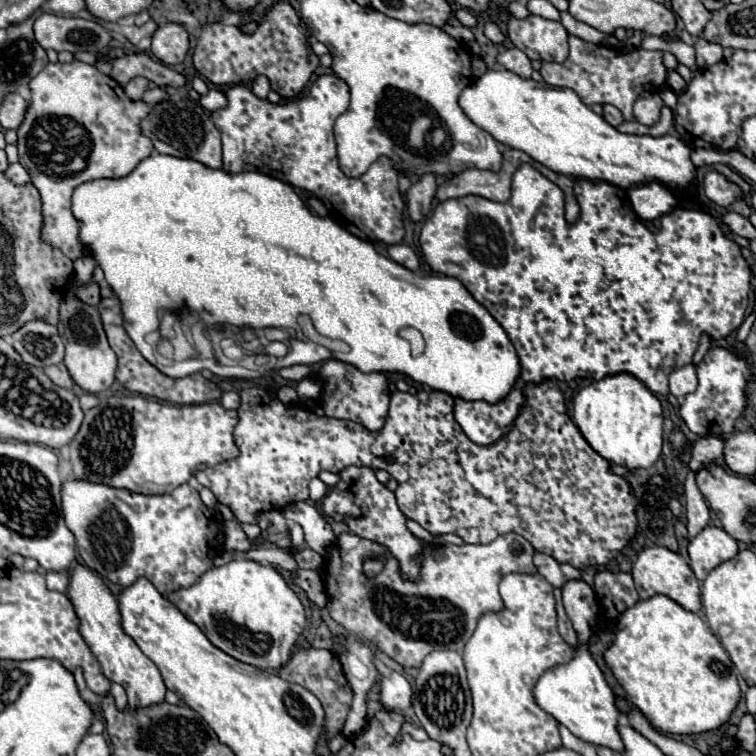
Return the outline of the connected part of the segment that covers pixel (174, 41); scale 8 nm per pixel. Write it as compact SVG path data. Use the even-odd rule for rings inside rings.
M167 23L153 33L153 55L163 61L165 65L179 65L183 63L189 51L189 35L183 25Z

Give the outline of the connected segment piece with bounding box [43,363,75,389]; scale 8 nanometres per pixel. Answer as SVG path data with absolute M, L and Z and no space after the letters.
M59 363L59 365L53 365L53 367L45 367L43 371L47 373L47 377L49 377L55 385L59 385L59 387L63 387L63 389L73 389L73 387L75 387L75 381L71 379L65 363Z

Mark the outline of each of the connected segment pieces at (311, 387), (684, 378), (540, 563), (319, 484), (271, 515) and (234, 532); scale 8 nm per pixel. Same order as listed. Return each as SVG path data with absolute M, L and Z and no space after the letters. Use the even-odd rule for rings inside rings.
M303 379L295 385L295 391L299 393L299 397L307 397L307 399L317 399L321 393L321 383L317 379Z
M687 365L683 369L675 369L669 375L669 389L675 397L685 397L691 391L695 391L697 387L697 375L695 375L695 367Z
M535 553L533 563L535 563L535 567L539 569L539 573L541 573L553 587L563 587L563 583L565 583L565 575L561 573L559 563L555 563L555 559L551 559L551 555Z
M311 479L311 483L309 483L309 497L319 503L325 497L325 493L327 493L327 485L323 481L319 481L319 479Z
M263 511L257 515L257 525L261 527L261 535L257 537L257 541L269 541L271 545L283 547L289 551L289 529L287 529L287 521L281 515L281 511Z
M225 521L221 531L221 543L225 549L235 549L235 551L251 549L251 539L247 539L237 521Z

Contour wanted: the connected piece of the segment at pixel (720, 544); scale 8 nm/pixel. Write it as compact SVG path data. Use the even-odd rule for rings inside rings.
M705 527L695 539L689 541L689 565L699 581L703 581L711 569L733 559L737 553L737 541L719 527Z

